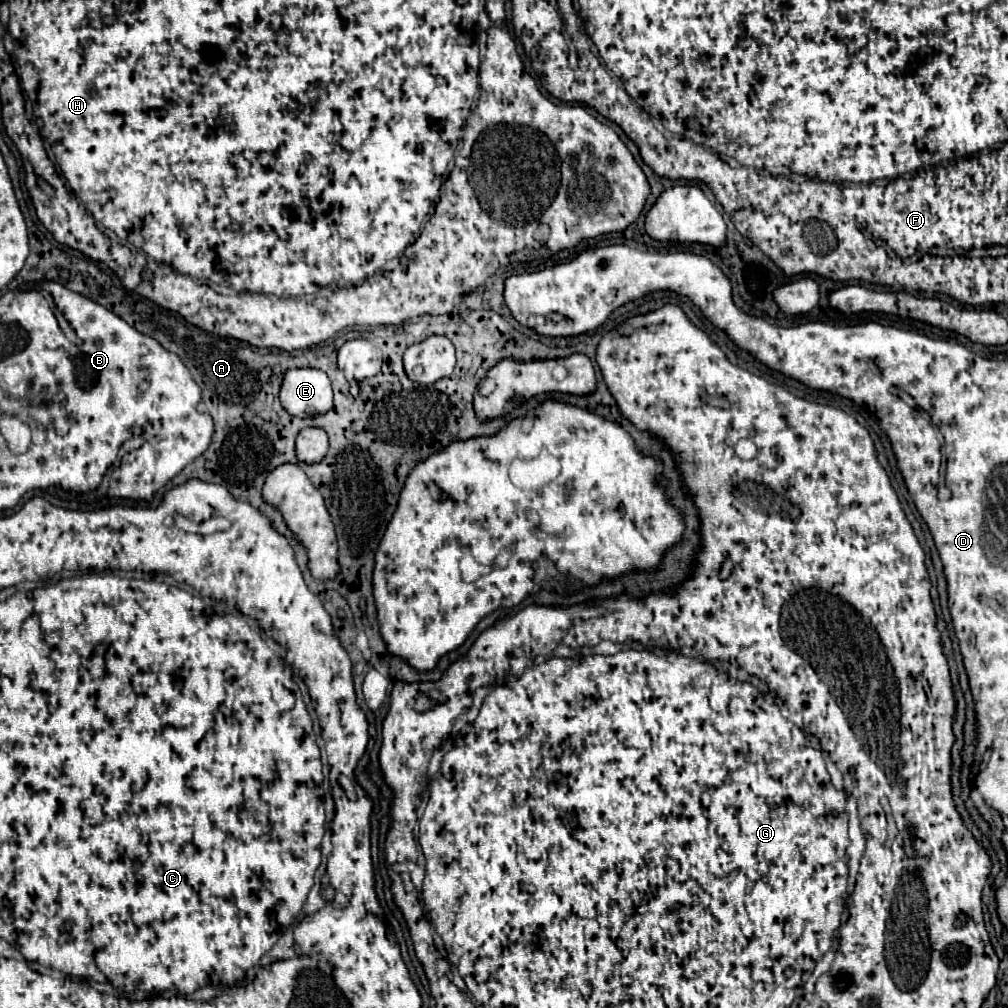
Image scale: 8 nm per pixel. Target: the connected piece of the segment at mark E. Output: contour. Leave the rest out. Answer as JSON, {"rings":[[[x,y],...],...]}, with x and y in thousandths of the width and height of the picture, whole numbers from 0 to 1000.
{"rings":[[[286,366],[278,384],[280,404],[294,414],[312,414],[329,404],[329,382],[317,366]]]}

